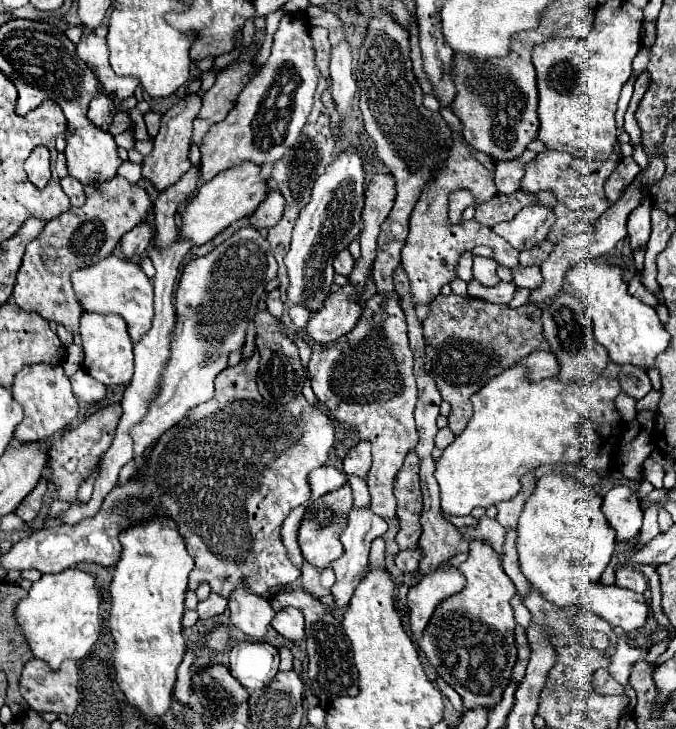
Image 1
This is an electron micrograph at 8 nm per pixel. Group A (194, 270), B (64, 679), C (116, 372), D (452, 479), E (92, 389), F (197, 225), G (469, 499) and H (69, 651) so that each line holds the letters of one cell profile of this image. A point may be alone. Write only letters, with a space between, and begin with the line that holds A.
A
B
C
D G
E
F
H

